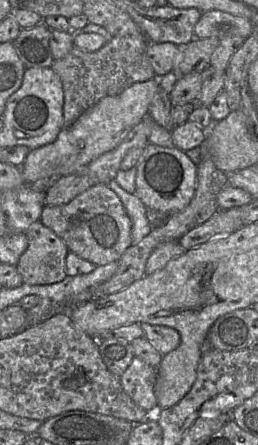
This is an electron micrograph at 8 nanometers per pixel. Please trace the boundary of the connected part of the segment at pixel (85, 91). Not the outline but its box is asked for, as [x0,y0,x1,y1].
[51,37,155,128]

